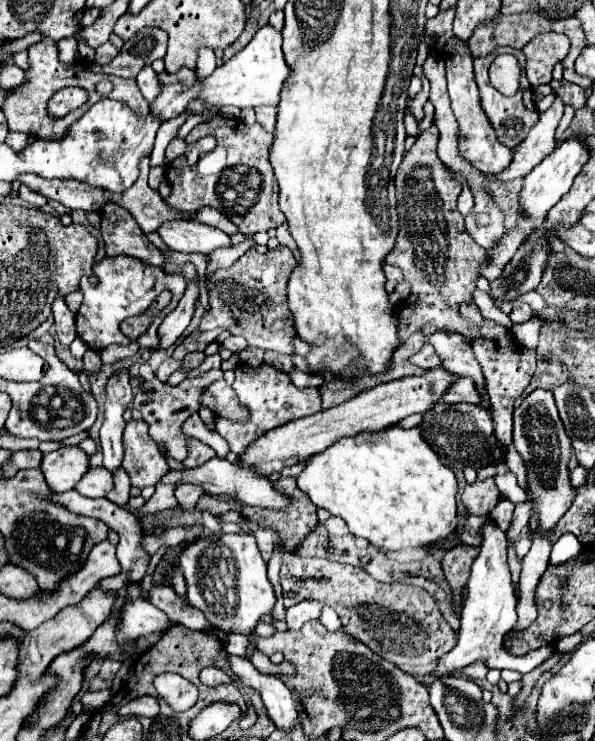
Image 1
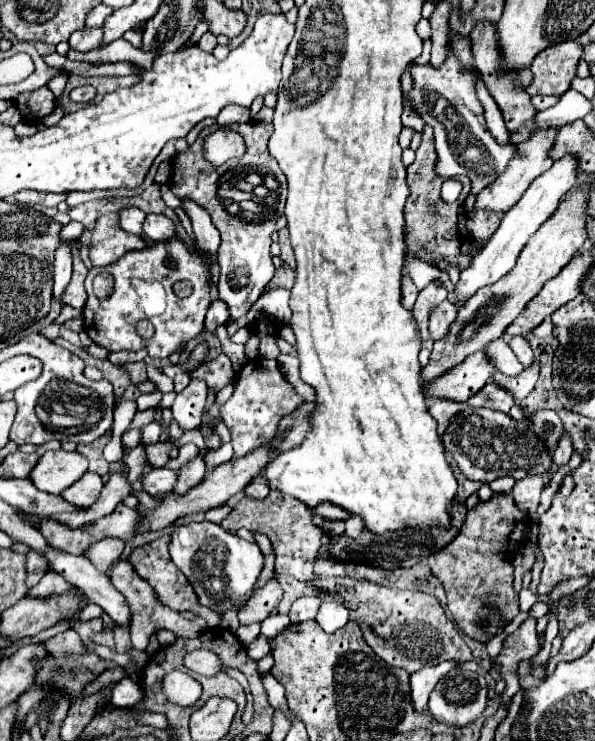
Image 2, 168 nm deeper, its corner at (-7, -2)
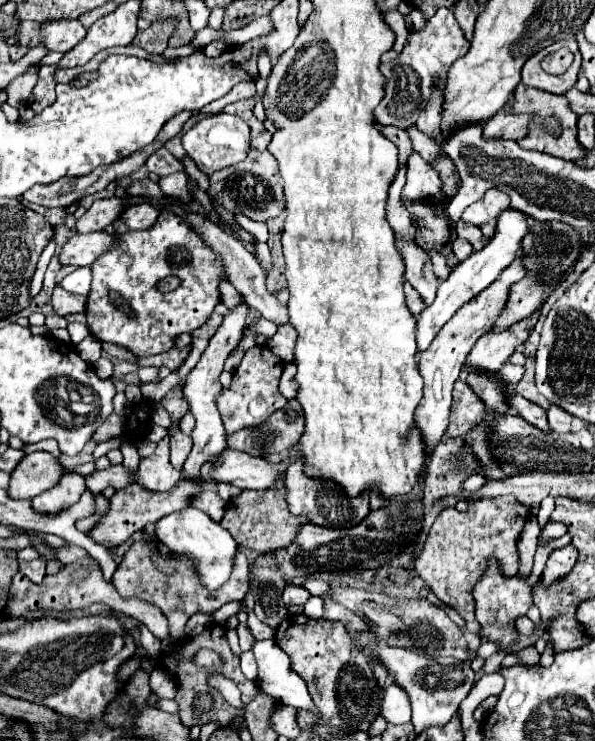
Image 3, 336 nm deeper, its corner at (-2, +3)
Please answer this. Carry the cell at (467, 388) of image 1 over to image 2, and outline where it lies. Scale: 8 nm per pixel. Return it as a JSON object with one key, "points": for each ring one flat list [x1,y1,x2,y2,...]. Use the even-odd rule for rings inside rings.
{"points":[[488,382,488,386,484,386,484,390,476,392,472,398,468,398,468,404,474,408,500,410,500,412,508,414,510,418,516,418,518,422,524,422,524,418,526,418,524,410,516,404,512,394,494,382]]}

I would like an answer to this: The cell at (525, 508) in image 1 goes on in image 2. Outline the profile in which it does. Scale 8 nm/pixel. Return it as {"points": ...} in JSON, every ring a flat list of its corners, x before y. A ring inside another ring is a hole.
{"points":[[564,432,564,436,560,438,560,442,558,442,558,446,556,446,556,452,554,452,554,456,552,456,552,468,550,468,550,471,546,474,547,480,551,479,558,468,562,468,562,466,568,464,572,452,574,452,572,440,570,440,568,432]]}

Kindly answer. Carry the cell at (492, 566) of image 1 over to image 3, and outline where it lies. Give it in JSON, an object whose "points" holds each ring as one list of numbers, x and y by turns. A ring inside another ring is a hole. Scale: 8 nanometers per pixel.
{"points":[[389,685,389,687,383,689,379,715,387,723,409,723,411,721,409,697,399,685]]}

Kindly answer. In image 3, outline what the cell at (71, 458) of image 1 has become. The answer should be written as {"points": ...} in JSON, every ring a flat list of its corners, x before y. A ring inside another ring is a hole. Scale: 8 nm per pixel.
{"points":[[39,451,25,455,11,473,7,495,11,499,33,499,35,495,51,489,61,475,61,465,51,453]]}

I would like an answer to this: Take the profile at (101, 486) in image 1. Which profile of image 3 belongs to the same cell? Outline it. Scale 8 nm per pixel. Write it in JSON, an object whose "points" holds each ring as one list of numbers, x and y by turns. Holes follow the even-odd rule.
{"points":[[67,473,53,489,41,493,39,497,33,497,31,507,39,513,61,513,63,509,75,505,75,501,79,501,79,497,83,495,83,491,85,477,77,473]]}

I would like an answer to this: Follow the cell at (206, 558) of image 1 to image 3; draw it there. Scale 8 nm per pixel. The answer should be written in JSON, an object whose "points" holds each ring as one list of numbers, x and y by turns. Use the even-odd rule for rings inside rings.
{"points":[[187,507,187,509,181,509,179,513,169,513,167,517,161,517,155,523,155,539,167,545,171,551,177,551,193,559,197,563,201,583,207,589,219,589,229,579,231,569,233,569,233,559,237,553,235,539,203,511]]}

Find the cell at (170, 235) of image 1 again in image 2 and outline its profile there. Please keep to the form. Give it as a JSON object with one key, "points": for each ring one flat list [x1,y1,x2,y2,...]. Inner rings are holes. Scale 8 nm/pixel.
{"points":[[148,214,144,222,144,234,154,242,170,240,178,234,178,224,164,214]]}

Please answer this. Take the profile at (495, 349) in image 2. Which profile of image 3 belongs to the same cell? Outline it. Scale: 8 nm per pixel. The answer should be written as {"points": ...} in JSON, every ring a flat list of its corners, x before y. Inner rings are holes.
{"points":[[507,361,507,365,503,365,503,369,499,369,499,377,501,377,503,381,507,381,511,387,515,387,515,385,521,381,523,373,525,373,523,367,513,365,513,363,509,363,509,361]]}

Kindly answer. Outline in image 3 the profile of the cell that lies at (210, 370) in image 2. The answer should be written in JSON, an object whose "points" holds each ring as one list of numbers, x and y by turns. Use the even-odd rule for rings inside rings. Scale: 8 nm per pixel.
{"points":[[171,373,167,375,165,379,161,379,159,383,141,383,141,395,149,401,149,403,159,403,163,399,163,395,173,387,177,385,177,373]]}

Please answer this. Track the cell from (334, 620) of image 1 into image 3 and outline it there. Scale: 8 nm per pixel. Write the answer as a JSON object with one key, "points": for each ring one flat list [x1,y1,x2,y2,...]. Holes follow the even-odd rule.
{"points":[[309,597,305,601,303,613,311,619,323,619,323,599,321,597]]}

